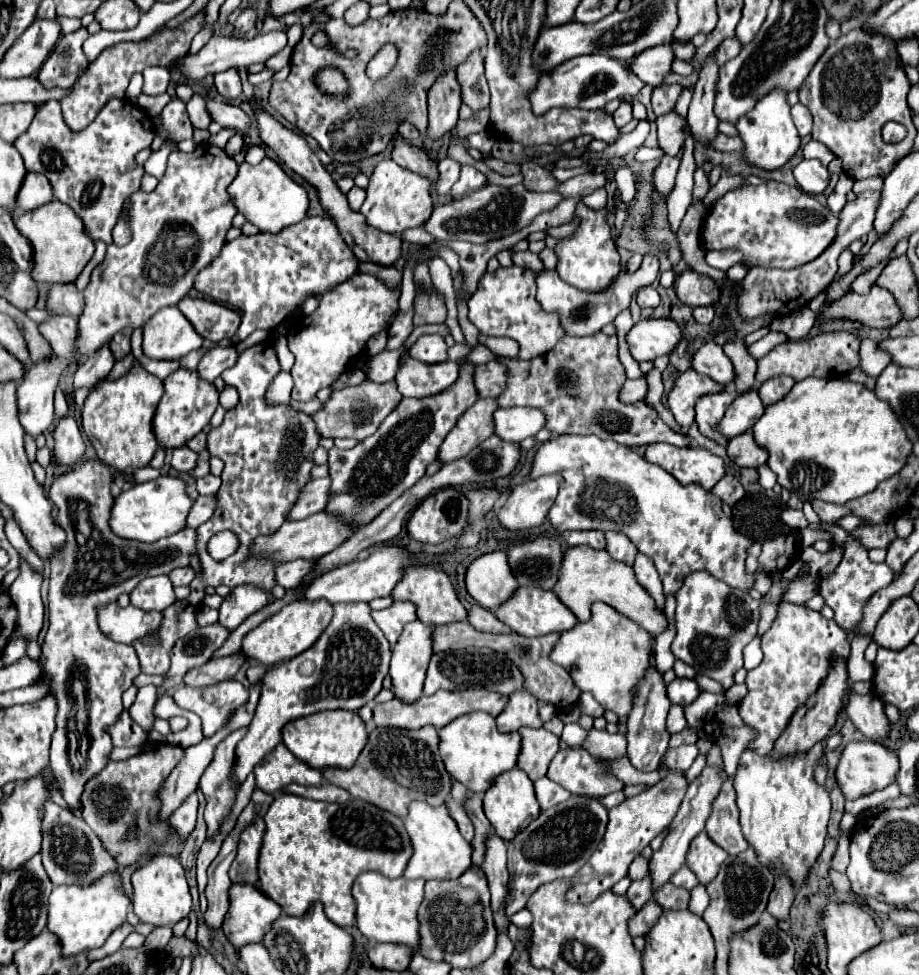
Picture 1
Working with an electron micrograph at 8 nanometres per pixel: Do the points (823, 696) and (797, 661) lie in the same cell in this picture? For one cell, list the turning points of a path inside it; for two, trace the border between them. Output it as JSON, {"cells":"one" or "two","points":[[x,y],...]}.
{"cells":"two","points":[[791,719],[793,712],[801,704],[805,703],[811,692],[820,687],[821,680],[827,675],[830,661],[834,657],[843,656]]}

